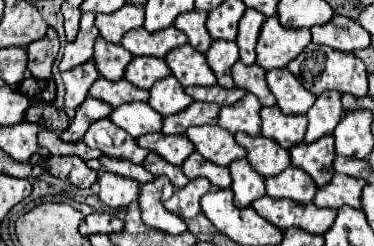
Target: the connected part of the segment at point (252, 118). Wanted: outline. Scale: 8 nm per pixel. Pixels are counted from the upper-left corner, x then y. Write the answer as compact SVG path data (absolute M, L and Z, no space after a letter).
M247 93L239 103L221 107L219 127L223 127L229 133L243 131L243 133L255 137L261 133L259 111L261 111L259 99L253 93Z

